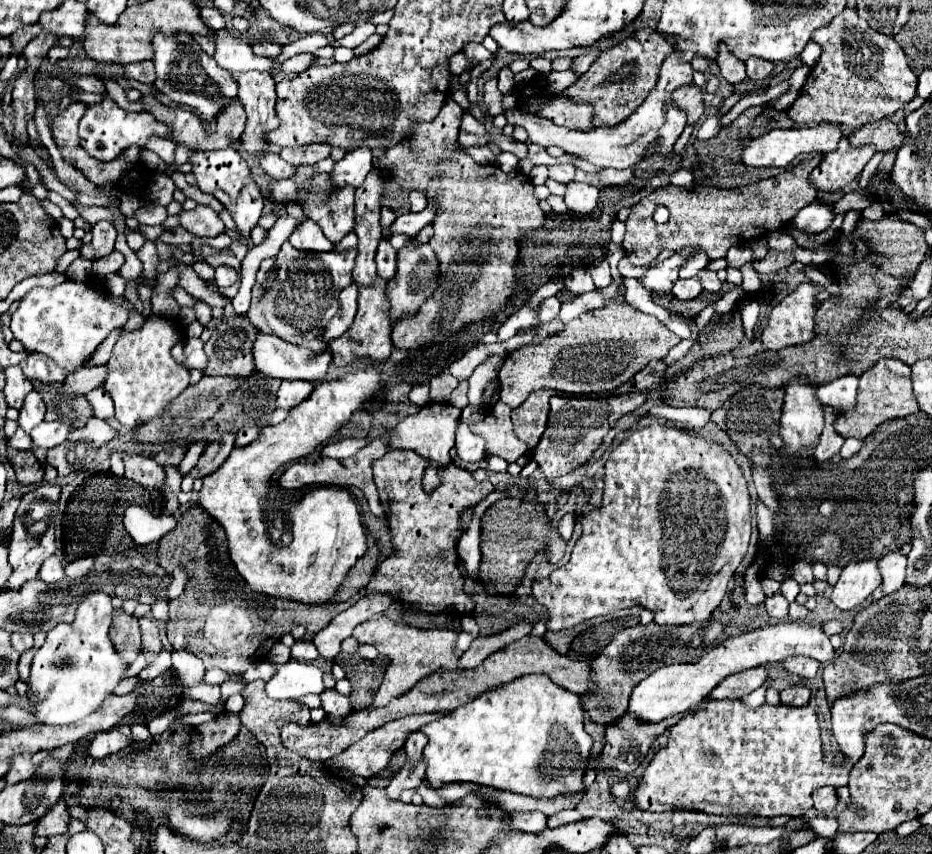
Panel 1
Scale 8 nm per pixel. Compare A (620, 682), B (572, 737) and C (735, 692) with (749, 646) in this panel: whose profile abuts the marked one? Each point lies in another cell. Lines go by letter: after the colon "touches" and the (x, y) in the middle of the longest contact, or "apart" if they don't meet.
A: touches (671, 664)
B: apart
C: touches (733, 674)

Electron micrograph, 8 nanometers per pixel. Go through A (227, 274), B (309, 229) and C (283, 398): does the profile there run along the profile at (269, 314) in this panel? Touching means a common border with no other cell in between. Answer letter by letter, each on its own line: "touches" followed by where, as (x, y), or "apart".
A: apart
B: touches (318, 251)
C: apart

